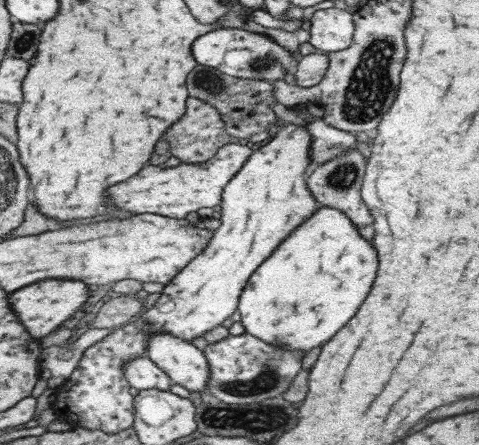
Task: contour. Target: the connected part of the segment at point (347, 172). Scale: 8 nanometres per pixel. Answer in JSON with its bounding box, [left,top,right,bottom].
[305,149,372,227]

